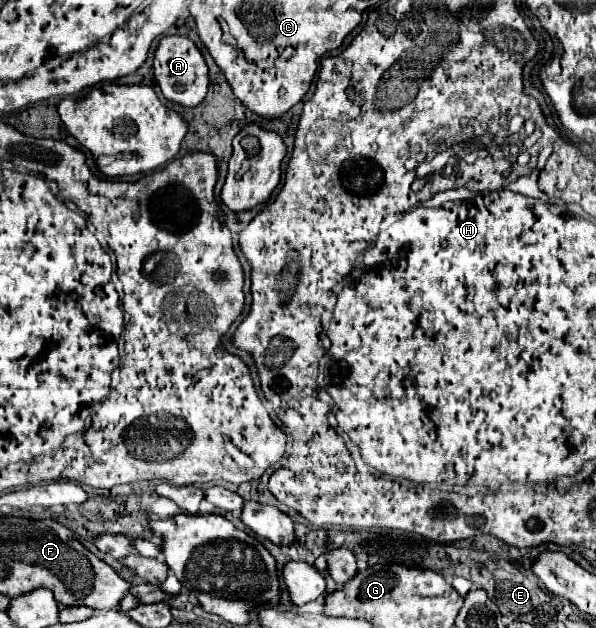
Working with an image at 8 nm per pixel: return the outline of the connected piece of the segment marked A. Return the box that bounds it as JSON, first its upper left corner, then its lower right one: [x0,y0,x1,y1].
[153,35,209,107]

